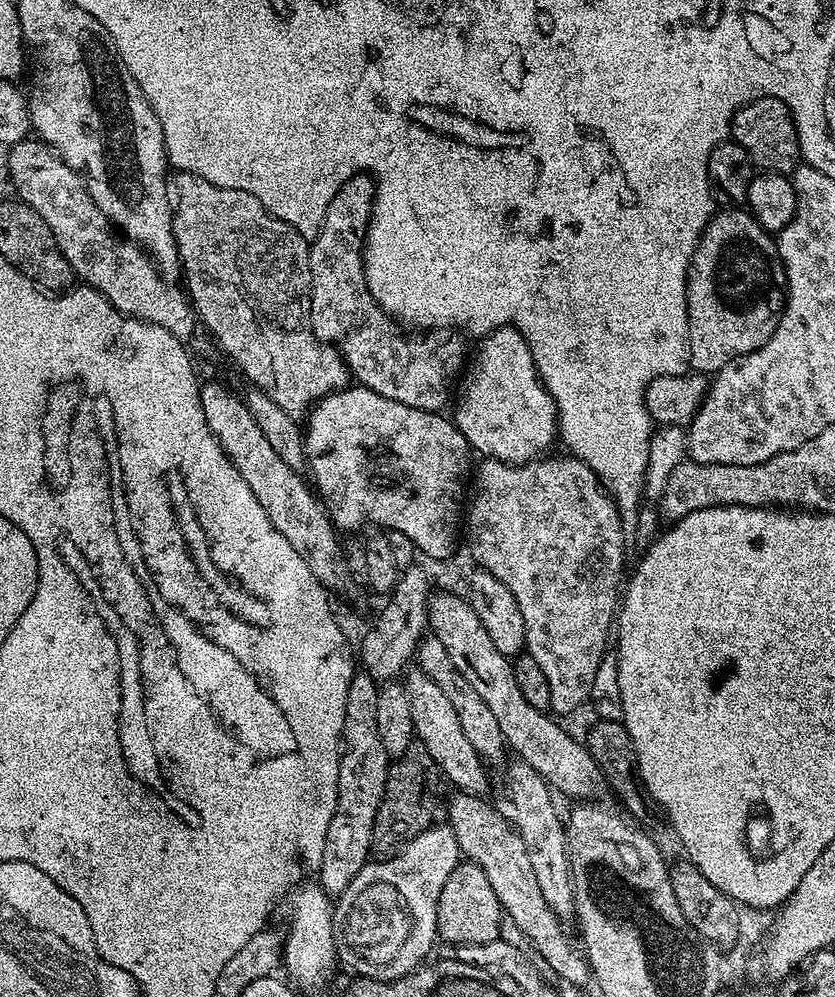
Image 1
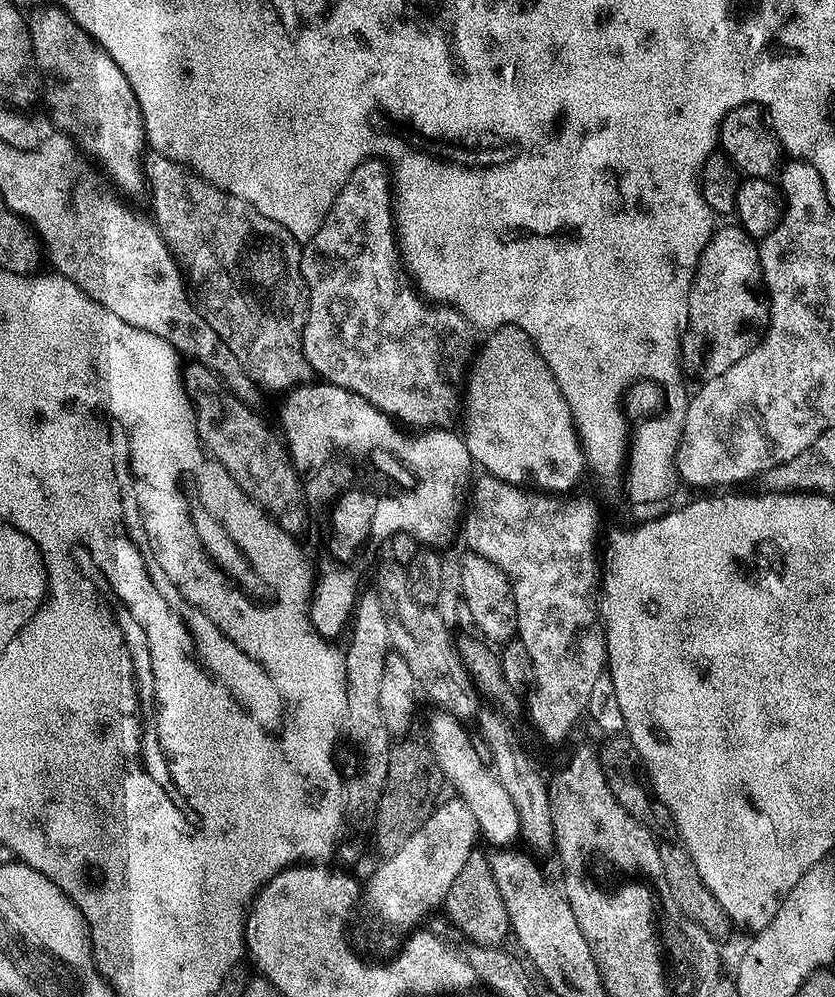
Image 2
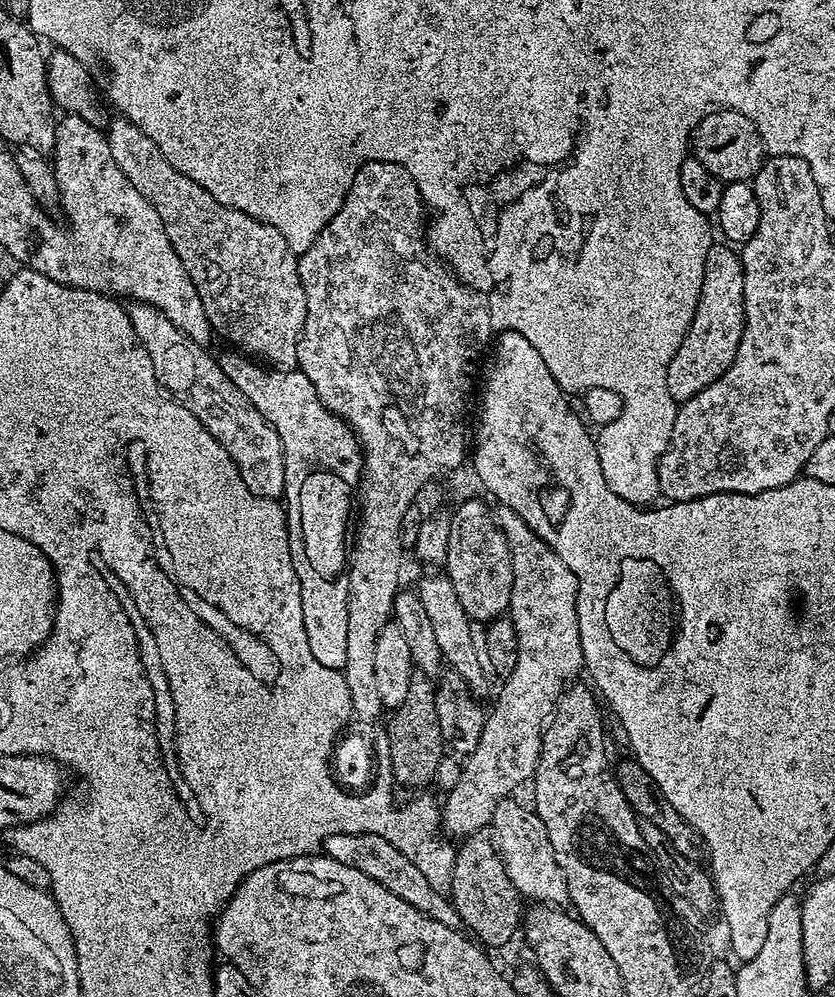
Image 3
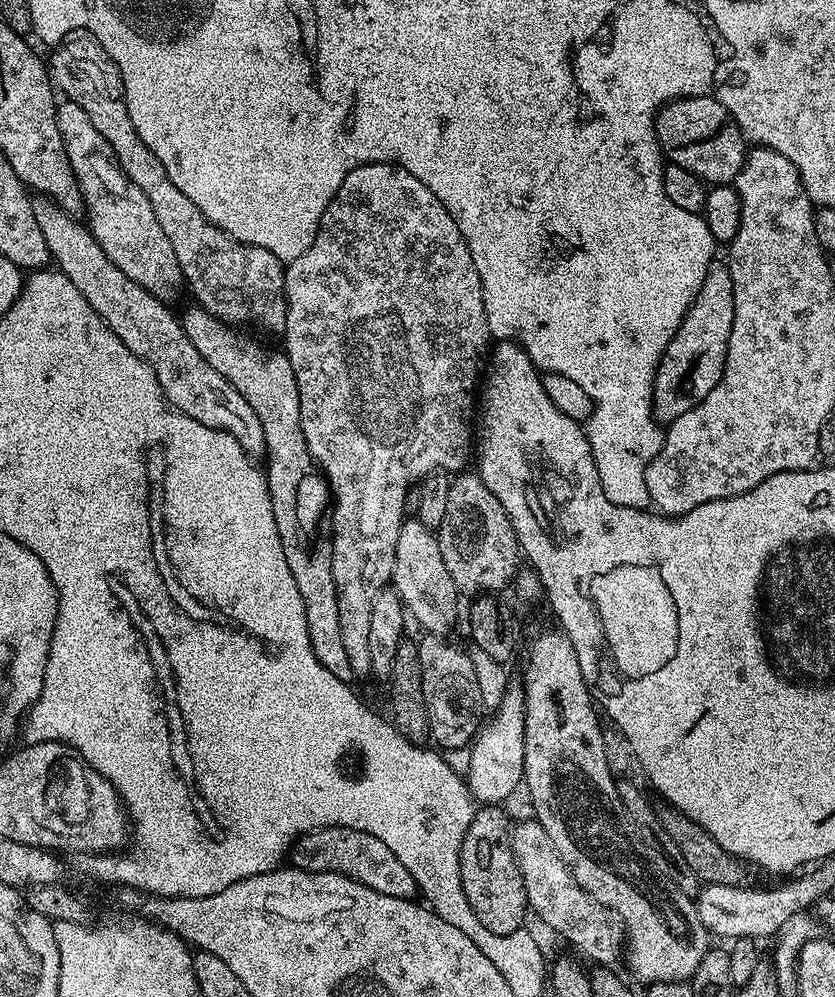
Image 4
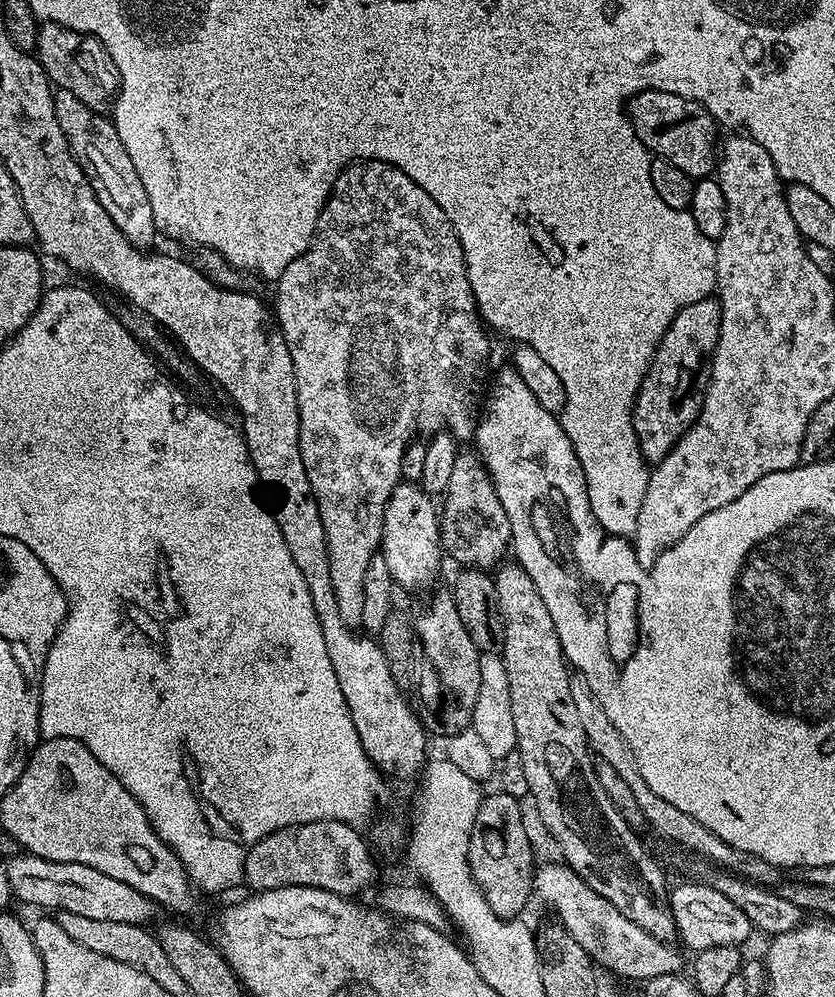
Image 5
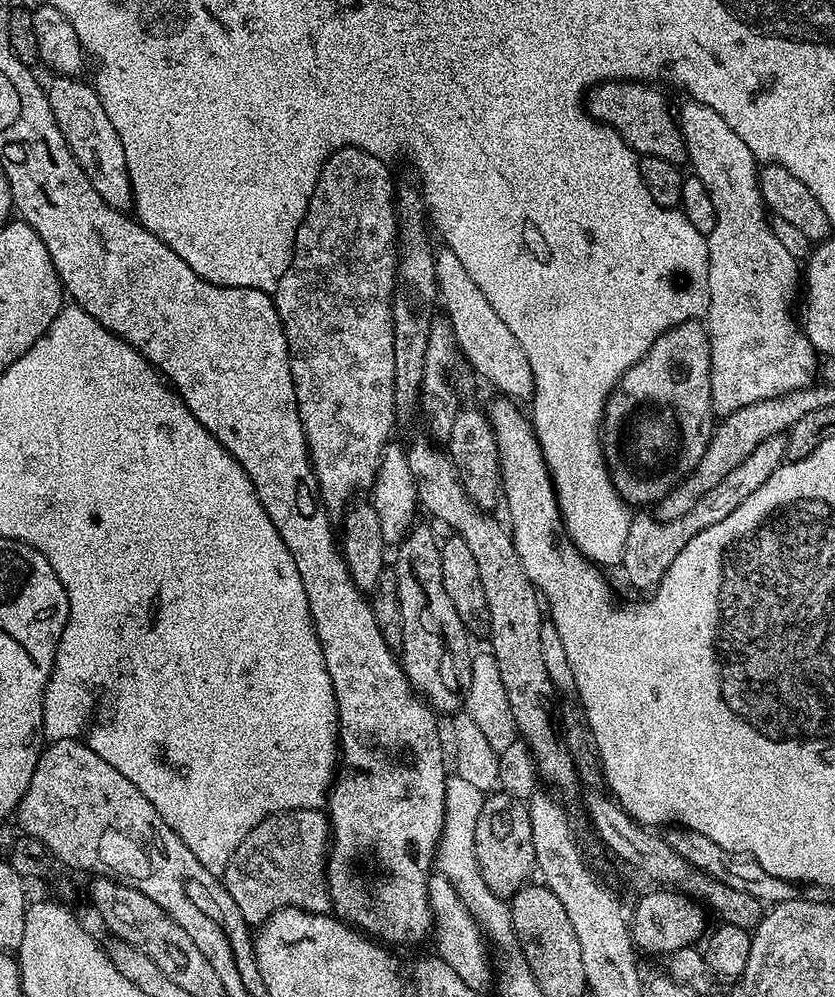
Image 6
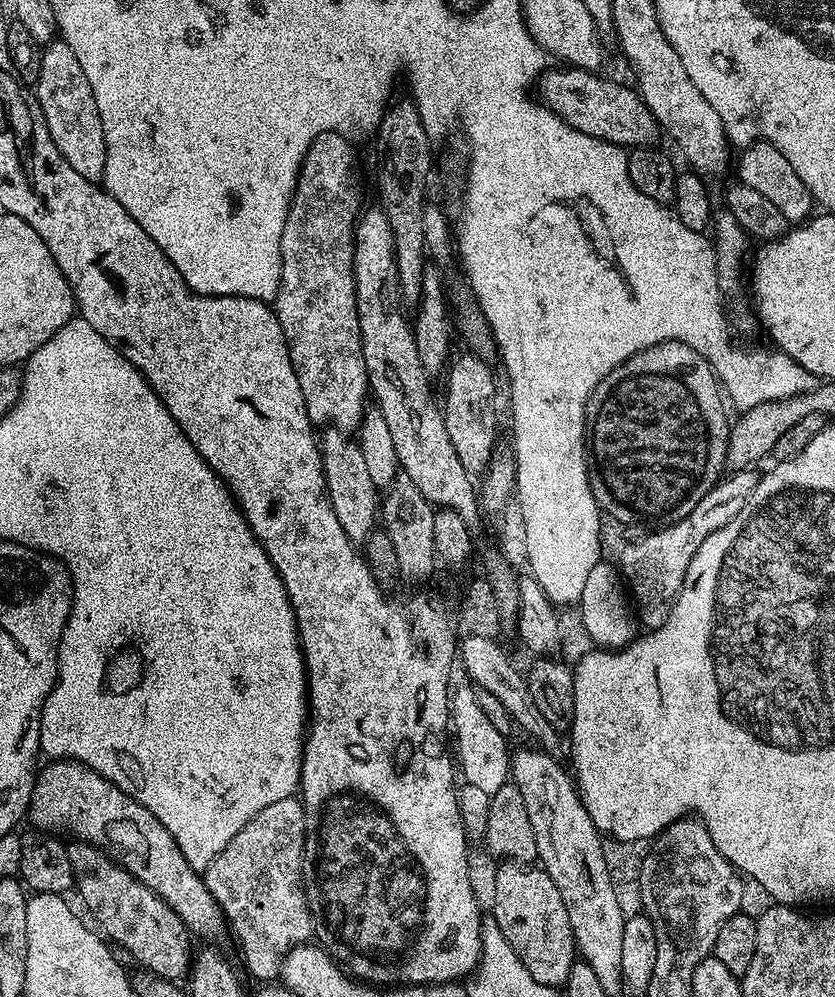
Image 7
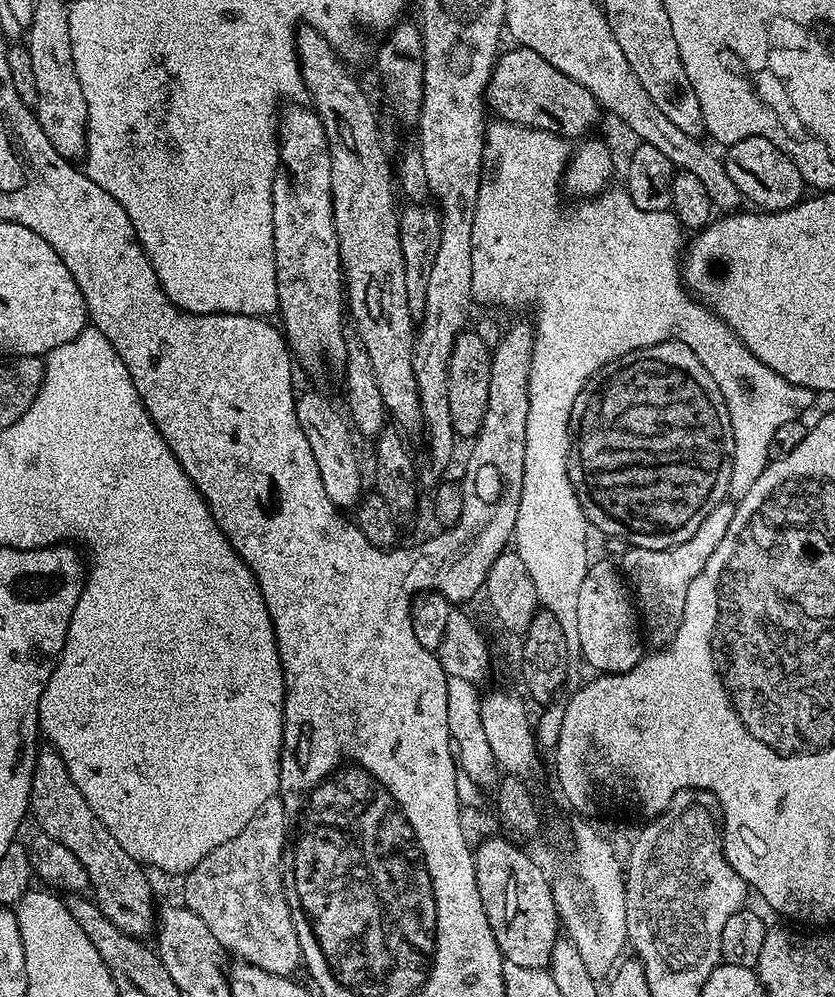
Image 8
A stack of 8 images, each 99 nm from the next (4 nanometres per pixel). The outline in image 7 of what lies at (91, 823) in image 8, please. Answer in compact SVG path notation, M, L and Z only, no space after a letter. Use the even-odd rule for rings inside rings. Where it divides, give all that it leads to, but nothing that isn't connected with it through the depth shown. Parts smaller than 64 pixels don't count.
M72 842L68 844L68 853L70 866L74 866L75 891L80 891L81 902L100 923L99 931L117 949L125 948L140 963L141 969L153 972L163 980L183 981L183 976L185 979L189 975L192 966L194 947L178 914L174 914L174 910L170 910L170 906L166 906L150 886L138 882L134 874L126 871L102 849L92 844Z

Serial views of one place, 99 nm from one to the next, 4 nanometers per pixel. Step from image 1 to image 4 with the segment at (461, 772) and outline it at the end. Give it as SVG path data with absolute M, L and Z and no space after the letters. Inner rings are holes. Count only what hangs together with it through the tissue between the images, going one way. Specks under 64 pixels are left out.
M528 818L511 829L512 849L518 862L518 870L522 874L522 882L526 886L526 898L529 909L548 928L553 928L564 940L569 940L581 957L589 956L598 966L612 966L622 956L622 925L613 913L602 906L574 878L574 874L562 862L558 850L554 850L554 842L550 842L550 834L535 818Z

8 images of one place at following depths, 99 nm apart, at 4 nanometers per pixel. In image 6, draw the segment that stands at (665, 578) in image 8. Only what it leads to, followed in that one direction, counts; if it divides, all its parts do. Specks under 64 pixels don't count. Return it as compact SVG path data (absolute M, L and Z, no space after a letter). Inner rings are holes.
M783 435L772 436L768 440L762 441L742 463L730 470L718 485L710 489L692 510L687 511L677 521L663 524L652 514L633 515L632 525L626 534L622 561L622 569L624 568L625 574L628 575L629 582L636 588L648 588L647 590L657 588L662 582L670 562L674 562L674 558L678 558L682 546L686 546L686 542L690 542L690 538L694 538L694 534L706 530L706 526L714 526L714 522L722 522L722 518L726 518L726 514L738 510L738 506L742 502L746 502L746 498L750 498L750 494L754 494L754 490L758 490L758 486L762 486L762 482L766 482L766 478L770 478L770 474L774 474L774 470L778 470L781 464L785 463L784 441Z

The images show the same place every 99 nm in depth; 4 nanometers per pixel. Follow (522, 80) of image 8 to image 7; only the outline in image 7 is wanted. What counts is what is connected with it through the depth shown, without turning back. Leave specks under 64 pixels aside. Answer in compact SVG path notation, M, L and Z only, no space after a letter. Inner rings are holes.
M549 67L540 77L538 96L555 116L574 126L574 130L582 130L584 136L617 145L624 150L652 146L657 143L656 139L661 139L662 129L635 87L627 88L616 80L600 76L604 74L586 68L556 67L560 68Z

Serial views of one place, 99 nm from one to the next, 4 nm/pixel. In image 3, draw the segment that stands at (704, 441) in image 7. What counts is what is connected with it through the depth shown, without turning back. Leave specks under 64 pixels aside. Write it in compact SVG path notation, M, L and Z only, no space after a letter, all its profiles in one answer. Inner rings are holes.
M724 242L713 243L704 253L702 290L696 298L696 313L688 322L686 334L680 337L678 350L672 353L666 374L666 386L672 398L683 402L694 398L710 382L722 378L738 354L738 342L744 329L744 291L742 262L737 249Z

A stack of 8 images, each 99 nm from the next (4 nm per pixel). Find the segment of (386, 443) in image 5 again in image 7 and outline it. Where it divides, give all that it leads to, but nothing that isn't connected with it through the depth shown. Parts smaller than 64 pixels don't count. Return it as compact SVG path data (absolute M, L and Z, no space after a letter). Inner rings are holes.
M327 132L314 138L310 150L304 155L300 177L296 179L296 192L292 195L286 226L282 230L282 270L280 289L274 297L274 311L284 331L290 362L294 366L294 374L298 374L298 386L302 386L302 398L313 425L329 424L341 430L356 430L370 400L370 387L366 362L362 358L352 265L356 249L354 229L362 205L360 192L356 189L356 176L352 173L356 156L348 144L351 144L349 137Z

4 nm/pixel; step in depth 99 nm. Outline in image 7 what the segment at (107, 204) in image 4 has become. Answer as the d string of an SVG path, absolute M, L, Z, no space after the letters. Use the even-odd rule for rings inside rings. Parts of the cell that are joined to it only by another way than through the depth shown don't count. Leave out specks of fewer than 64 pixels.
M57 38L40 54L40 77L34 85L34 95L40 104L54 146L82 174L93 182L103 181L106 166L106 138L102 134L102 118L98 118L98 102L90 82L82 70L82 62L74 58L74 50Z

